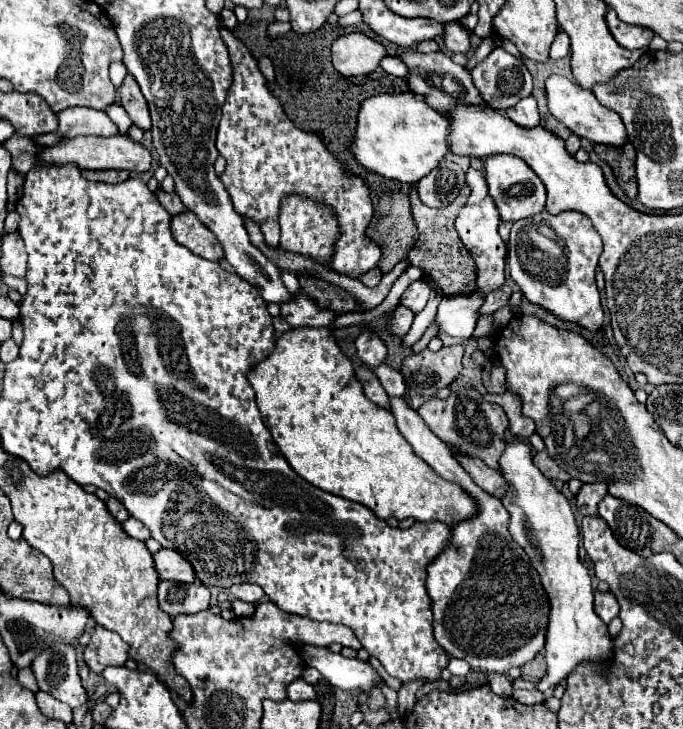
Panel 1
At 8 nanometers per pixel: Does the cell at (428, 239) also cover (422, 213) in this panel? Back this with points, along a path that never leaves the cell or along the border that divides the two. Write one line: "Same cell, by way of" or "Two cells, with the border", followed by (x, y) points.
Same cell, by way of (430, 224)

